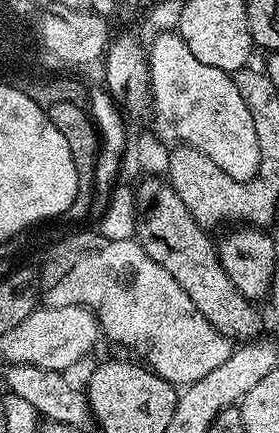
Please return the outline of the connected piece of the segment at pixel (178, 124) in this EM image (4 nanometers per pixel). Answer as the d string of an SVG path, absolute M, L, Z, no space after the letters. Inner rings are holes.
M176 30L162 33L151 41L148 66L151 76L151 107L155 115L160 115L172 127L173 134L180 139L177 141L198 150L198 154L206 154L206 158L210 158L218 170L230 174L230 178L238 182L253 180L260 169L258 130L254 130L250 106L246 106L246 98L242 98L235 79L214 66L206 66L206 62L198 62L198 58L194 58L194 53L190 51L190 46L186 46Z

